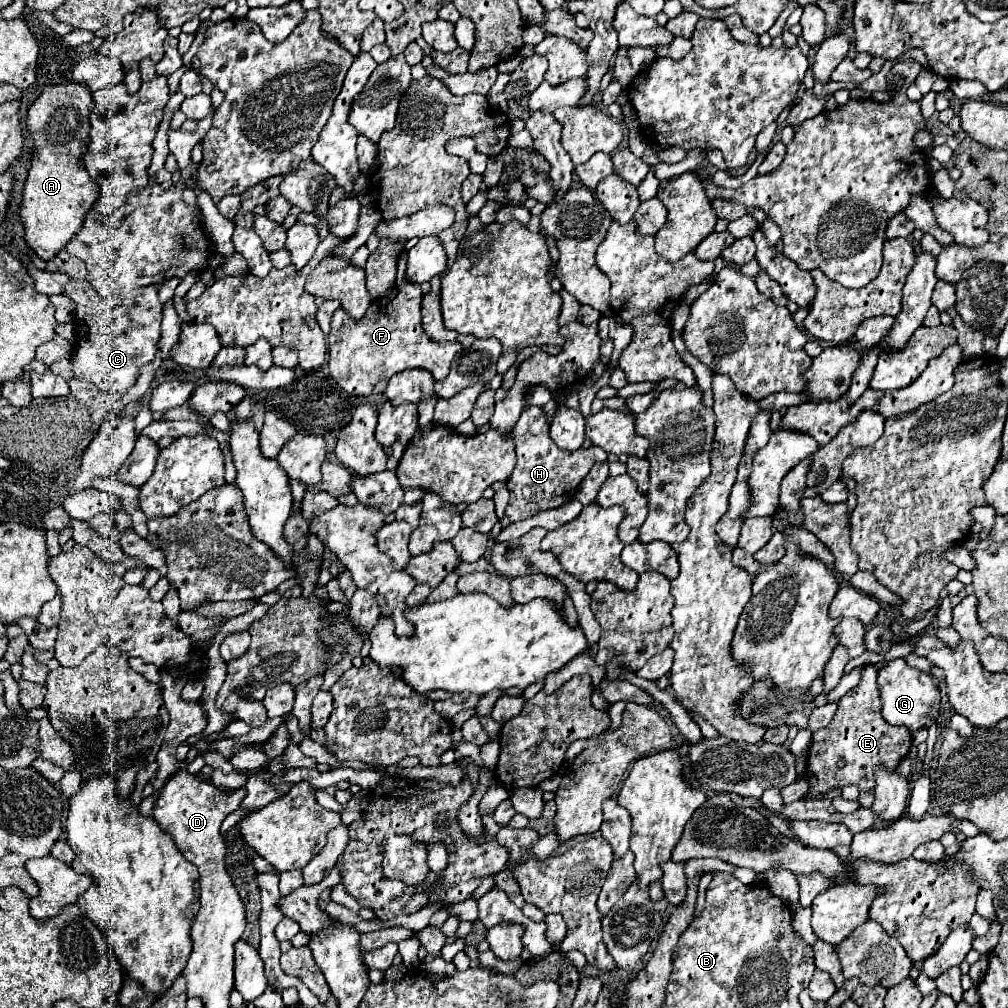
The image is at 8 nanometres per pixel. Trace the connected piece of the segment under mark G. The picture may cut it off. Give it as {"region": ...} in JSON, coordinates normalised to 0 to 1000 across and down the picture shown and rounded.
{"region":[[[897,653],[883,655],[871,669],[873,688],[875,688],[875,710],[885,720],[899,720],[903,726],[923,722],[927,712],[927,702],[933,696],[933,685],[919,667],[903,663]]]}

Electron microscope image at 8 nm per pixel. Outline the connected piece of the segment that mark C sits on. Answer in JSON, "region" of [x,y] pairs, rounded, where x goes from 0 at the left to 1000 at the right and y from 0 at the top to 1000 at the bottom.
{"region":[[[69,278],[62,292],[75,300],[77,337],[71,351],[73,373],[91,379],[107,391],[125,389],[131,385],[139,373],[139,365],[151,359],[157,349],[161,321],[157,284],[147,284],[141,292],[133,292],[131,298],[113,306],[109,306],[109,298],[99,296],[85,278]]]}

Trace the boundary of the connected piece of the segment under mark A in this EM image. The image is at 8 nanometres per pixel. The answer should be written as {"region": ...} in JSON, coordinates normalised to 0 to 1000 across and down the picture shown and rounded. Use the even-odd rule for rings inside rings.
{"region":[[[67,81],[58,85],[46,85],[38,99],[30,105],[26,123],[34,137],[32,167],[24,183],[24,198],[20,214],[26,228],[28,244],[42,256],[50,258],[65,240],[81,226],[85,210],[97,198],[97,185],[87,175],[81,153],[87,143],[89,121],[87,115],[93,107],[87,85]]]}

